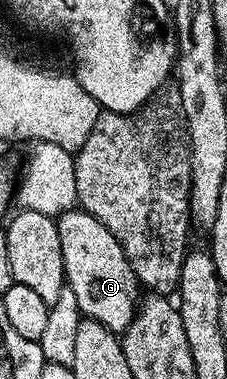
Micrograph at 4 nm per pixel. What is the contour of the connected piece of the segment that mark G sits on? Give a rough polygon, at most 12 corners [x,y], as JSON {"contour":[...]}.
{"contour":[[83,209],[56,219],[81,316],[124,332],[138,284],[122,245]]}

